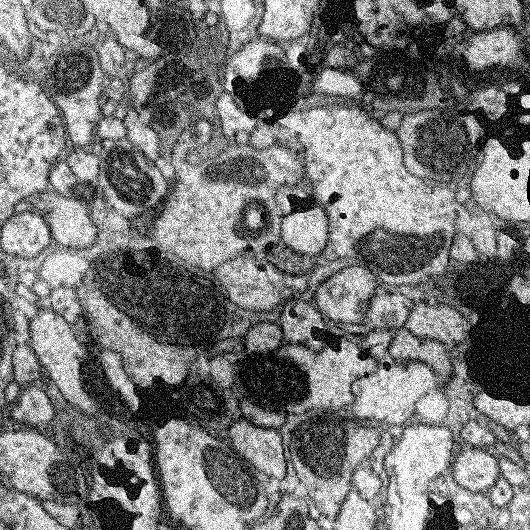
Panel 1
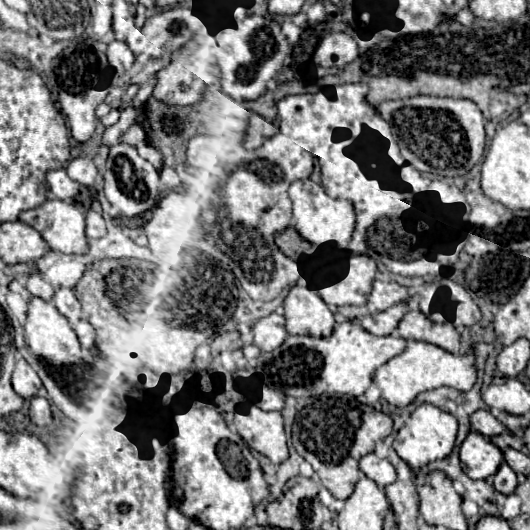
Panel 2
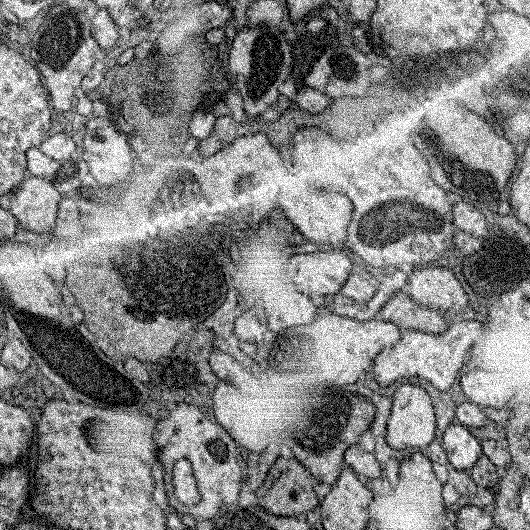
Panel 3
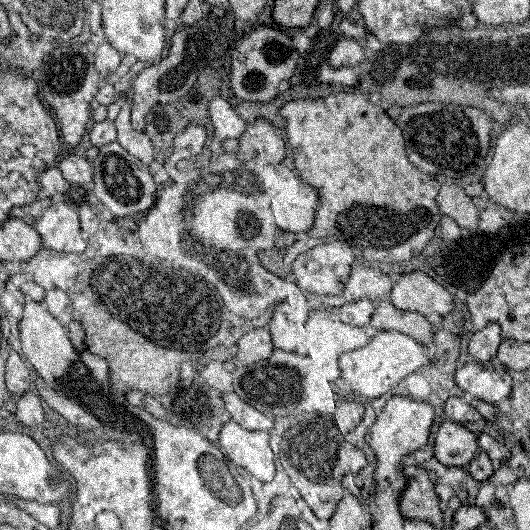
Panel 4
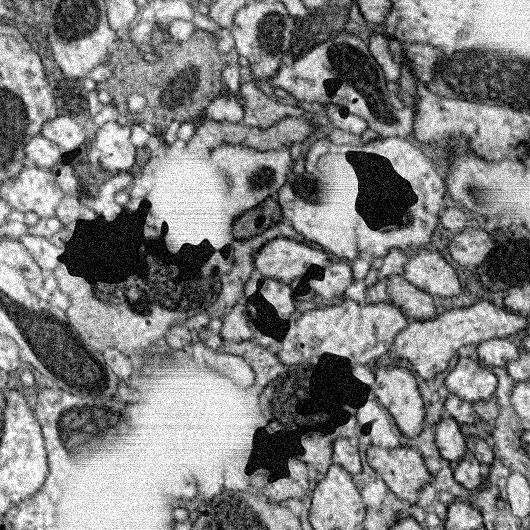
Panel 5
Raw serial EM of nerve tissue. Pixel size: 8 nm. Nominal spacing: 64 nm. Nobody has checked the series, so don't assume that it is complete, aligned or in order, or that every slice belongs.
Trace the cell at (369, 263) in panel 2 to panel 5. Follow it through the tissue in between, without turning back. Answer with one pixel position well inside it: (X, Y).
(283, 260)

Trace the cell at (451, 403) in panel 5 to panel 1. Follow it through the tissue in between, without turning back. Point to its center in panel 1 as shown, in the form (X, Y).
(474, 434)

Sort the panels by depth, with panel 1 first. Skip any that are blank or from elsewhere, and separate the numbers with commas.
1, 4, 2, 3, 5

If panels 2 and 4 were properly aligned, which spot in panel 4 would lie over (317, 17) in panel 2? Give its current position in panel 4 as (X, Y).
(326, 22)

